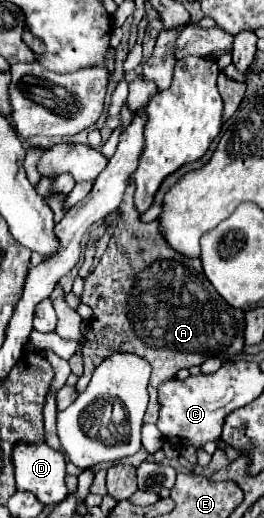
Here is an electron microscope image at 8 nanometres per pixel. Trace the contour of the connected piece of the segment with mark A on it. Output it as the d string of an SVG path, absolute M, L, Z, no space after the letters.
M134 185L126 189L126 197L118 207L122 213L114 235L102 255L98 267L86 277L82 303L94 309L92 333L84 345L84 375L76 389L82 393L94 369L114 351L146 357L152 365L150 405L144 423L158 421L158 385L172 379L178 369L202 365L208 357L232 359L244 351L246 319L242 309L230 307L210 285L202 271L200 259L182 257L162 239L158 221L144 225L138 221L134 207Z

